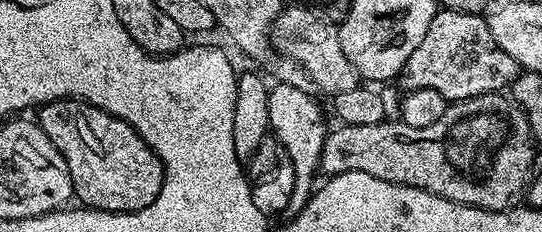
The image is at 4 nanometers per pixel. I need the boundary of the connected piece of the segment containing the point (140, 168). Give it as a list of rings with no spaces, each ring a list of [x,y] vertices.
[[[79,99],[44,104],[36,112],[35,121],[67,161],[76,202],[86,203],[84,206],[94,211],[128,213],[147,209],[159,197],[165,171],[157,154],[127,121]]]

